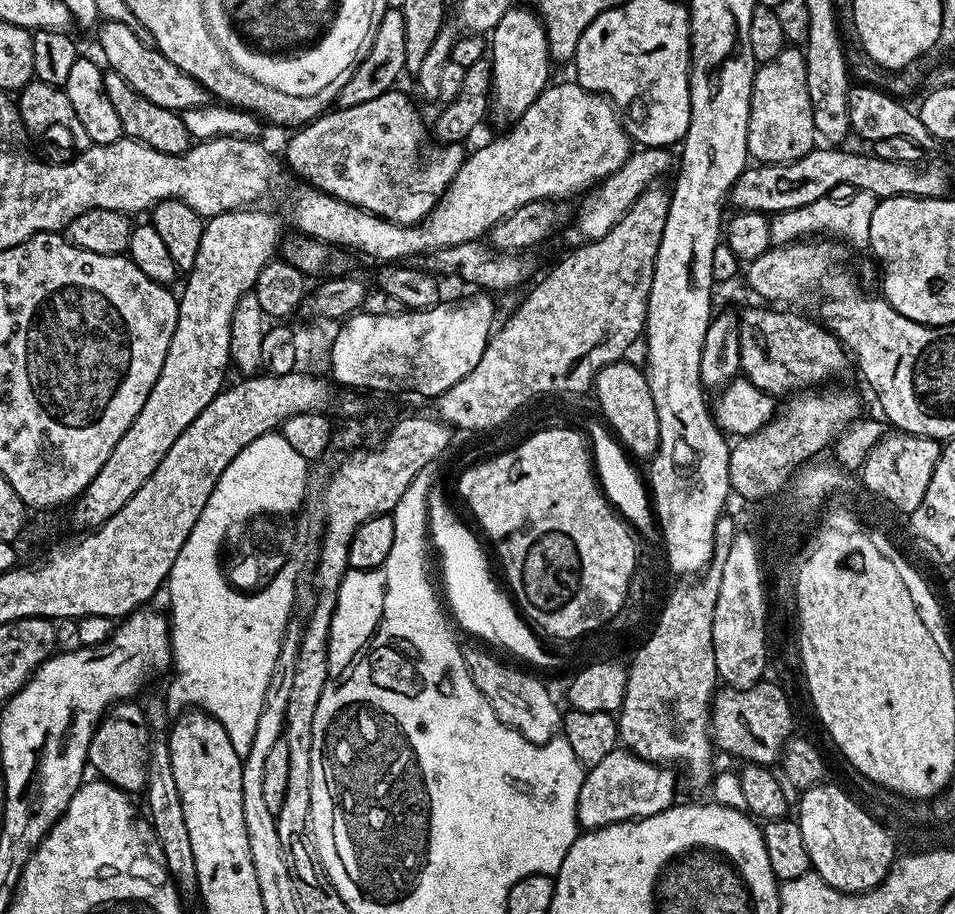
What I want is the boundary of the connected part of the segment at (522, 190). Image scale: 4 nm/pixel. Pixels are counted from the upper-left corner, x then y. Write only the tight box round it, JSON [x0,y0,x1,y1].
[288,83,634,262]

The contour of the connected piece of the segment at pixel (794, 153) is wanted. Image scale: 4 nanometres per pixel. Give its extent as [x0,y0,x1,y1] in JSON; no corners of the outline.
[748,46,818,164]

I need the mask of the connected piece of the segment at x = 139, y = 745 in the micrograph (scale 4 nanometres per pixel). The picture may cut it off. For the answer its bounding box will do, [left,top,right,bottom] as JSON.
[88,700,153,794]

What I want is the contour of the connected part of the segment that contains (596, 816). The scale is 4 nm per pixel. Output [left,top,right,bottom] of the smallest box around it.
[577,746,677,830]

